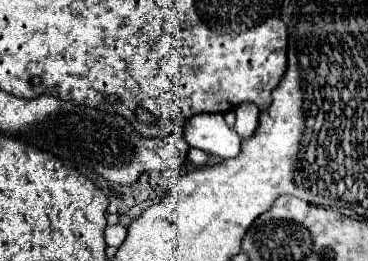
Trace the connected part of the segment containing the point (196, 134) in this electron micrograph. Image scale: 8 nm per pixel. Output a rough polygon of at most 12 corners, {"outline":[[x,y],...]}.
{"outline":[[220,114],[188,118],[190,146],[220,158],[240,152],[240,136]]}

